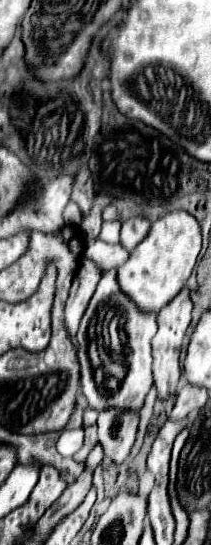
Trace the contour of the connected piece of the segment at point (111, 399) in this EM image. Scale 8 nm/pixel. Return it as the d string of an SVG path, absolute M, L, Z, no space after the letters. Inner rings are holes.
M109 270L101 276L99 286L85 310L85 316L81 320L79 332L77 332L77 356L79 356L79 364L81 364L81 392L87 398L87 406L101 412L103 408L135 408L135 412L141 410L147 392L153 386L153 378L151 378L151 340L157 332L157 322L155 322L155 314L143 314L137 310L137 306L123 296L123 292L117 286L117 278L115 278L115 270ZM97 294L111 294L111 300L115 300L115 296L119 296L119 300L123 300L123 308L127 308L127 346L131 348L131 360L127 360L127 376L123 380L123 384L119 384L119 388L115 388L109 396L95 386L95 372L91 372L91 360L87 360L87 324L91 324L91 316L95 314L97 306Z

